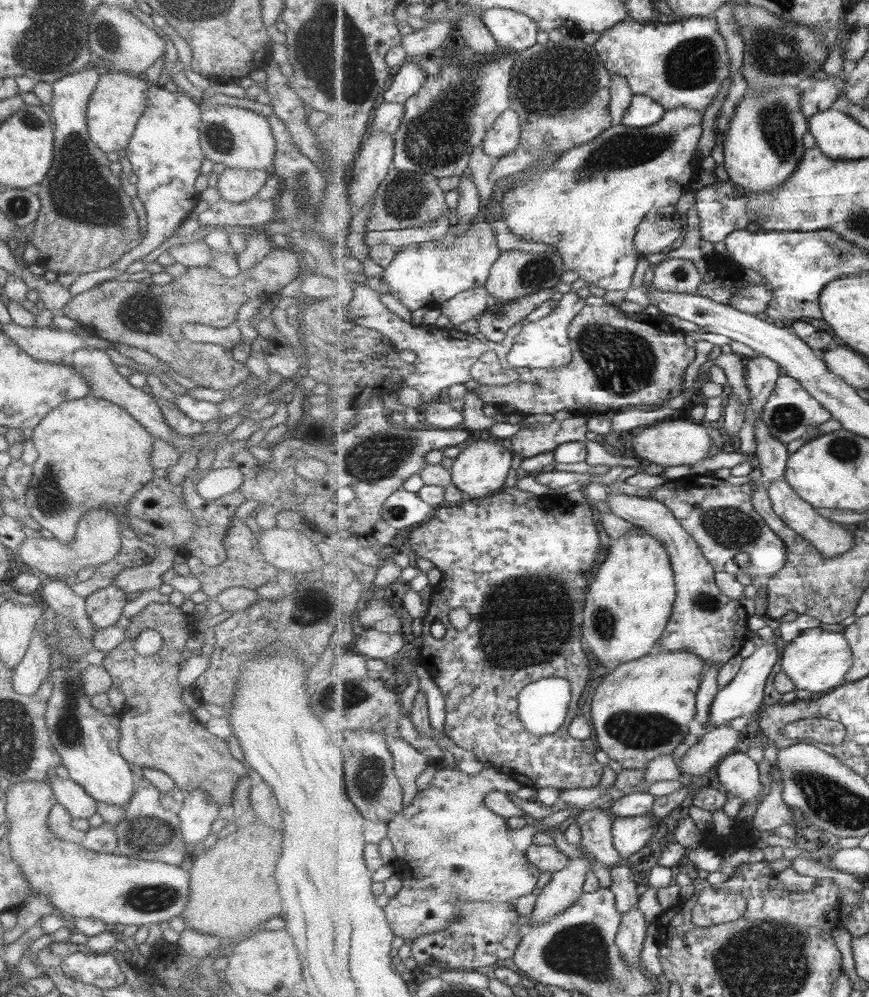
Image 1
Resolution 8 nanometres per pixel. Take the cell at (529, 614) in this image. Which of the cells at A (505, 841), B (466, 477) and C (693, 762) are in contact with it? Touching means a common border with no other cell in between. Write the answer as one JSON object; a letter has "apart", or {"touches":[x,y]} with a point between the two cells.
{"A":{"touches":[506,773]},"B":{"touches":[483,497]},"C":"apart"}

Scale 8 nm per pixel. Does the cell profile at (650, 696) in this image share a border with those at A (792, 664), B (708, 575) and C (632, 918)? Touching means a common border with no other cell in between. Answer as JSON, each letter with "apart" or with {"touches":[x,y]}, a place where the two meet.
{"A":"apart","B":{"touches":[687,650]},"C":"apart"}

